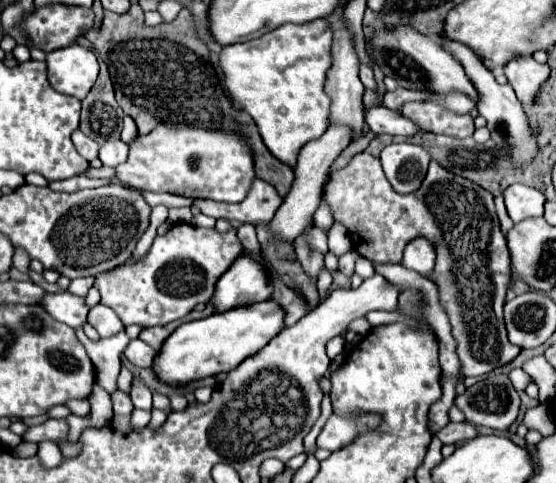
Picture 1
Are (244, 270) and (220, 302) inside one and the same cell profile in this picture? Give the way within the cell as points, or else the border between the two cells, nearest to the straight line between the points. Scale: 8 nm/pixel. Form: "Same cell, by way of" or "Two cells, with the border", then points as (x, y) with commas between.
Same cell, by way of (232, 286)

